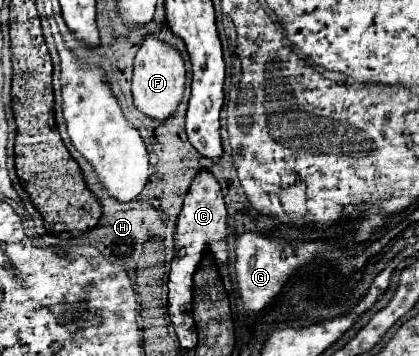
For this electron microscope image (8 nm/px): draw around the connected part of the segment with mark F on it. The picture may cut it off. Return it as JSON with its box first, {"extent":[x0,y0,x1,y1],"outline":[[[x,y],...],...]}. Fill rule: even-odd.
{"extent":[132,35,186,119],"outline":[[[146,35],[134,59],[134,77],[132,77],[134,105],[152,119],[166,119],[176,111],[182,99],[184,81],[186,81],[186,69],[178,49],[164,43],[156,35]]]}

